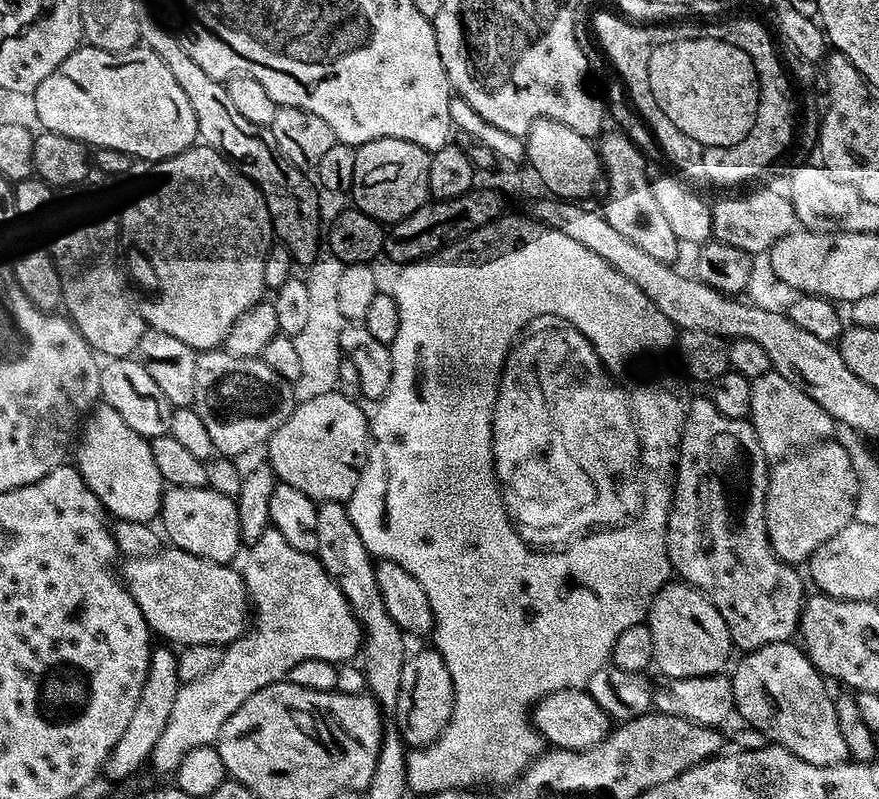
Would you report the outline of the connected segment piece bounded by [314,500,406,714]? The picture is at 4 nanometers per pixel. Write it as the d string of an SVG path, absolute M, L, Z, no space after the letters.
M325 500L317 503L316 513L318 514L318 546L314 555L326 570L328 577L342 590L350 610L360 624L360 629L364 631L362 667L367 691L385 713L395 713L398 685L402 683L402 666L406 659L405 633L401 632L394 618L386 614L386 602L382 602L382 594L378 590L376 581L374 557L366 550L358 530L354 530L354 522L350 522L347 503Z

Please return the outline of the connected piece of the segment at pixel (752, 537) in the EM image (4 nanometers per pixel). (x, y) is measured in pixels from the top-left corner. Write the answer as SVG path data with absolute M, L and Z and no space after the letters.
M710 398L696 400L687 405L684 413L684 429L680 435L680 461L674 465L674 491L672 494L672 507L668 513L668 562L673 573L676 572L681 581L685 584L692 585L699 592L708 597L708 601L722 614L726 626L730 630L730 638L733 645L741 653L747 654L756 648L761 648L767 644L783 644L791 641L797 635L800 627L800 611L804 608L806 591L804 584L800 581L800 576L793 565L787 564L785 560L779 560L776 552L772 548L772 543L768 541L768 531L766 530L766 490L768 489L768 474L770 471L770 461L768 455L762 450L762 442L758 442L758 434L754 426L747 419L735 420L726 418L714 406Z

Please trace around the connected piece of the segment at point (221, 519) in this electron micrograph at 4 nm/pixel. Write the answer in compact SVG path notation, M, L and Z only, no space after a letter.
M169 487L160 503L159 523L164 523L162 532L169 536L177 548L186 550L198 558L206 558L215 564L231 565L236 551L242 548L239 530L237 501L226 494L218 494L212 488Z

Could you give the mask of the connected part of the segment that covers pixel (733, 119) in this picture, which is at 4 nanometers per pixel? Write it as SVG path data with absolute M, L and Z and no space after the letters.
M693 35L691 38L681 38L678 40L666 40L662 44L655 45L650 54L650 62L648 63L648 73L650 74L650 90L654 90L654 98L657 99L658 106L662 108L663 114L670 118L670 122L674 122L678 130L683 134L688 134L695 141L700 142L704 148L729 148L738 143L742 138L746 138L746 134L754 126L756 121L756 107L760 101L760 85L756 82L756 71L754 70L754 62L745 54L743 50L733 41L717 40L715 35L708 36Z

